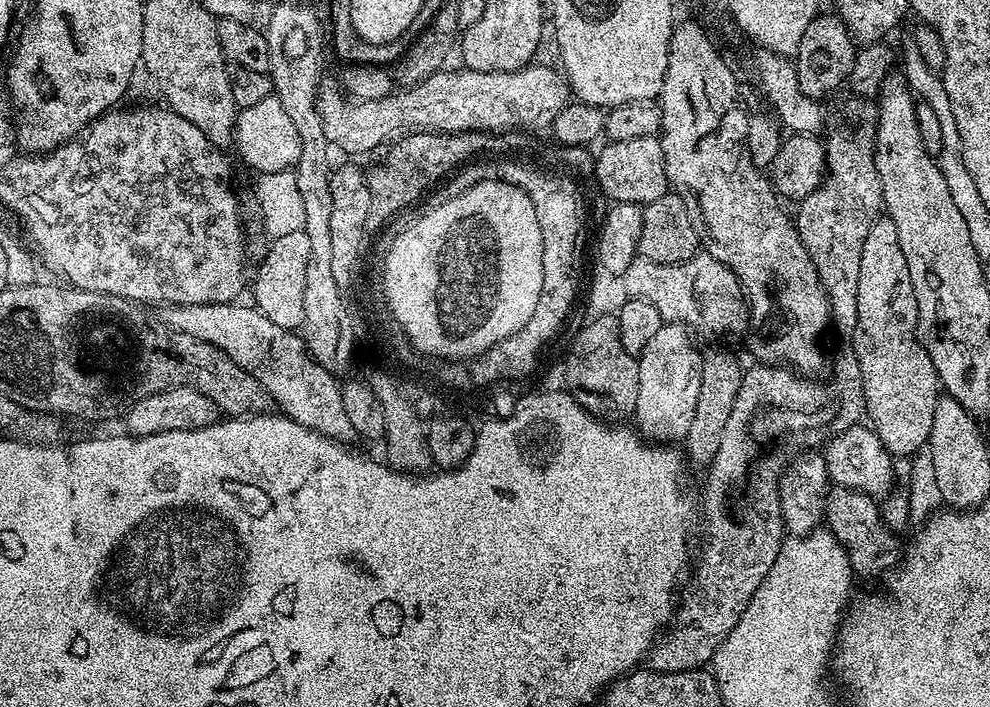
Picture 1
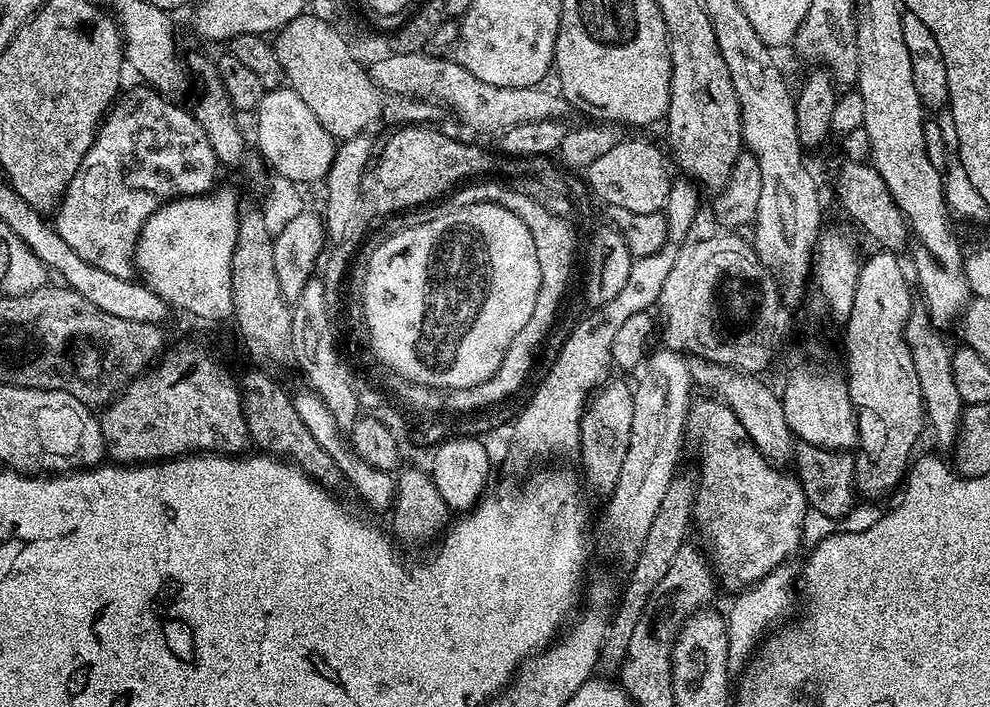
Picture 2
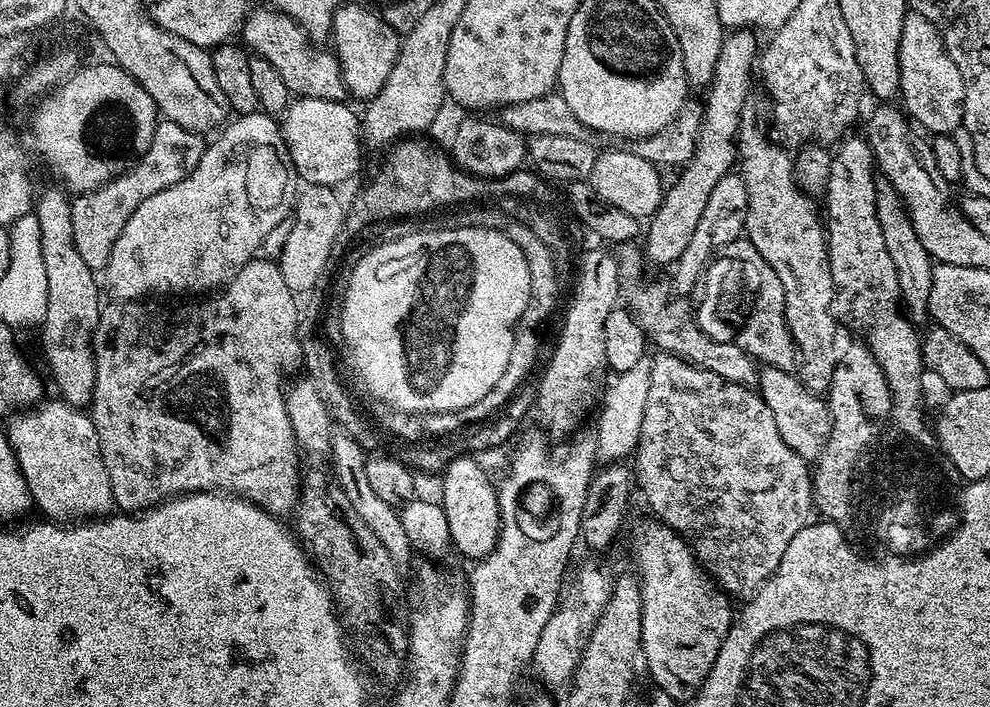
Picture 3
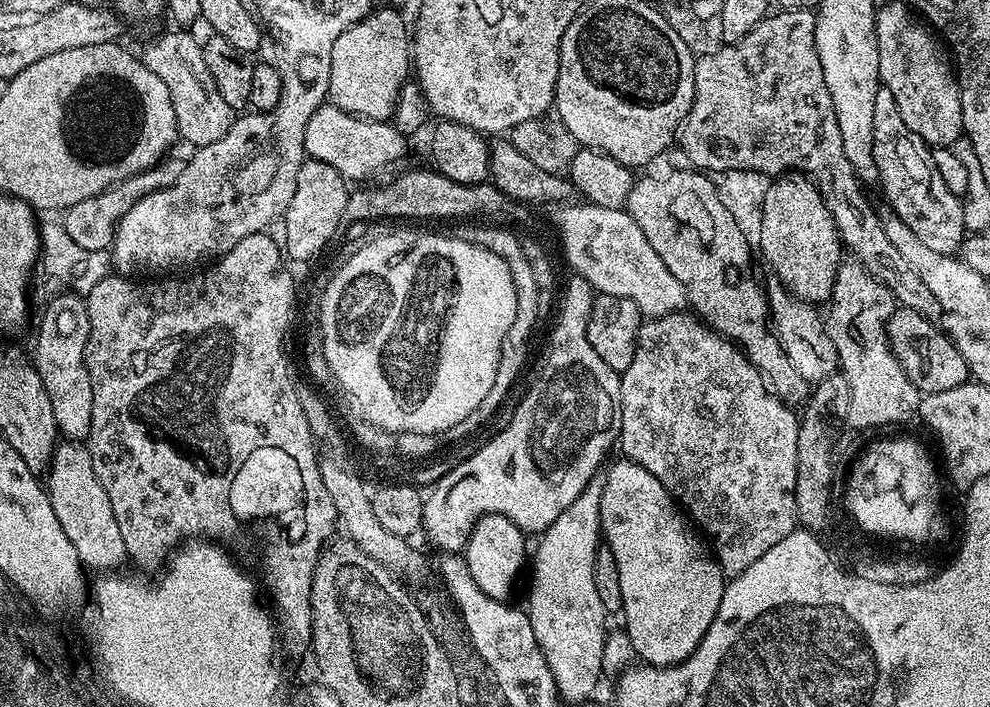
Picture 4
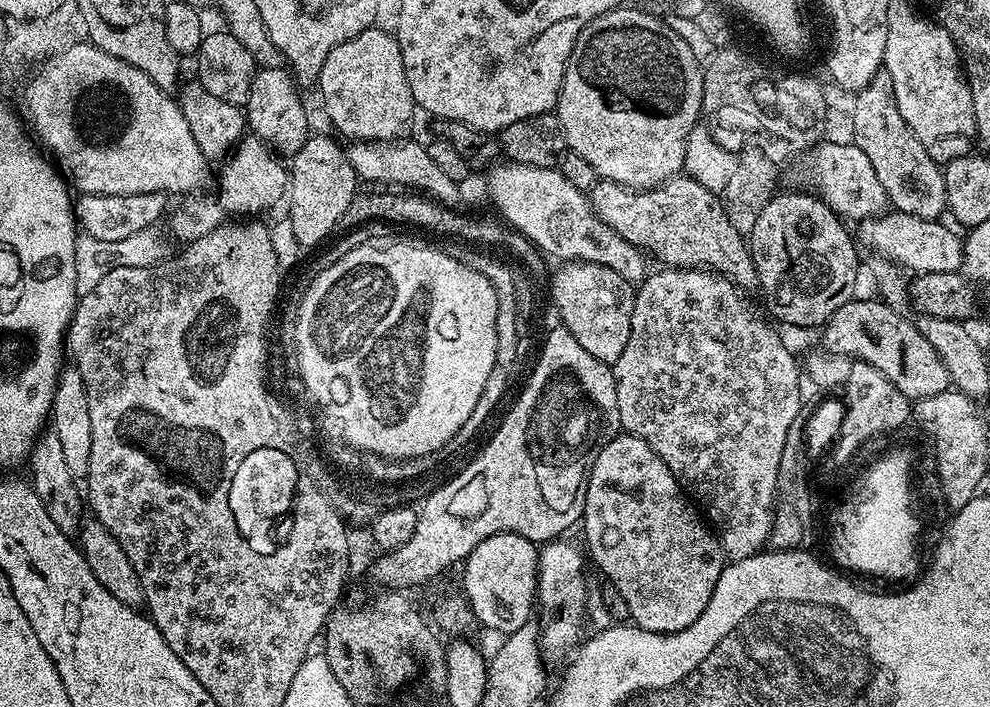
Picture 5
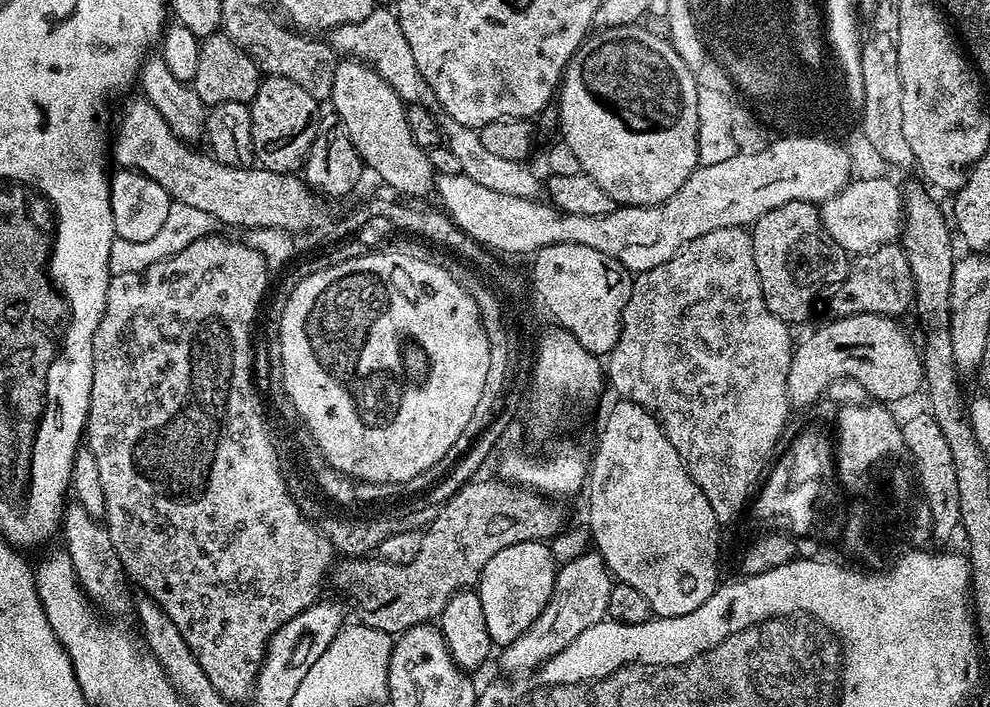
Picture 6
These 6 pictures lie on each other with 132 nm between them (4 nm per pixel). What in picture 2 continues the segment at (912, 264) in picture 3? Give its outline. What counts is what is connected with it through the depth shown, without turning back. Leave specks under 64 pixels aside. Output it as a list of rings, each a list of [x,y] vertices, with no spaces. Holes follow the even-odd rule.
[[[913,303],[912,313],[904,327],[906,346],[910,346],[910,358],[914,358],[914,370],[918,373],[918,386],[922,390],[924,411],[930,423],[930,432],[942,447],[951,449],[960,435],[960,417],[965,410],[962,394],[958,394],[958,386],[954,380],[952,369],[953,349],[943,340],[941,329],[932,325],[928,309],[923,303]]]

